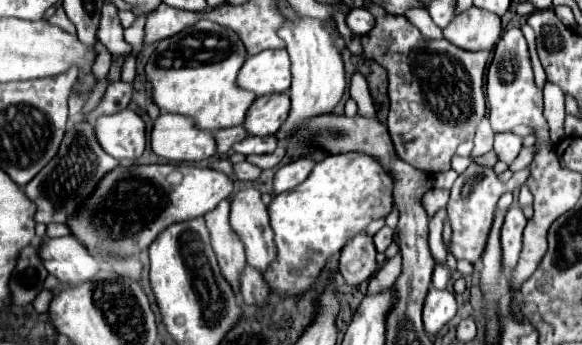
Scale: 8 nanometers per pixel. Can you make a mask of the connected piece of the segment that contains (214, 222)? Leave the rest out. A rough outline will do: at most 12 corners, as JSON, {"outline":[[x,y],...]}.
{"outline":[[229,201],[205,215],[221,273],[233,289],[245,245],[229,223]]}

